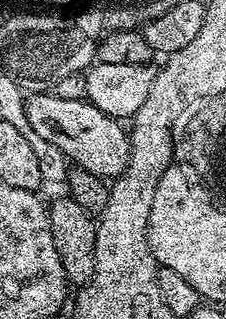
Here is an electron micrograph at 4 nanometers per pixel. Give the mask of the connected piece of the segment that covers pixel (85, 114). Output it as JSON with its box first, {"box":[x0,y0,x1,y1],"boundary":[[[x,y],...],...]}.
{"box":[25,94,130,180],"boundary":[[[34,94],[31,98],[29,95],[25,103],[33,137],[51,142],[60,153],[71,158],[73,165],[83,166],[100,180],[113,180],[126,170],[130,140],[127,127],[119,119],[109,118],[82,96],[61,98],[58,94]]]}

